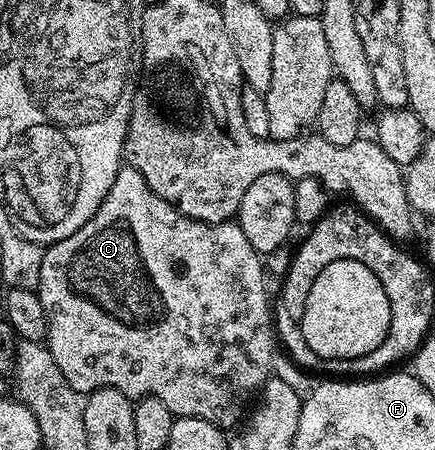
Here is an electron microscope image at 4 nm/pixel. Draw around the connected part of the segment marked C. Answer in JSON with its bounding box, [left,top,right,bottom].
[36,164,278,431]

